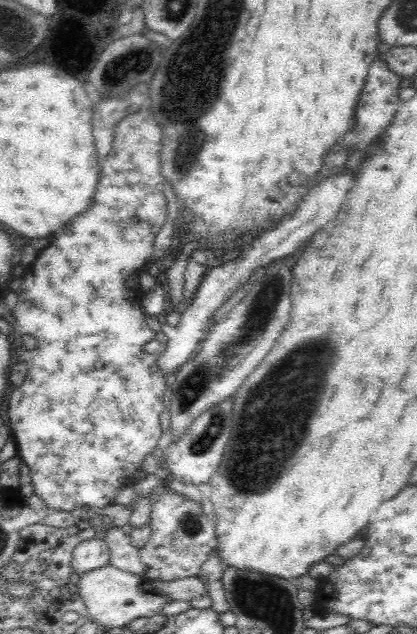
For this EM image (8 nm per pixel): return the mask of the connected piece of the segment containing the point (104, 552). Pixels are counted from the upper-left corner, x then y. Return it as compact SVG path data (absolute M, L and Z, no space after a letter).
M100 533L92 537L92 539L82 540L82 543L74 548L71 559L71 566L74 572L82 576L87 571L108 565L110 549L105 539Z

